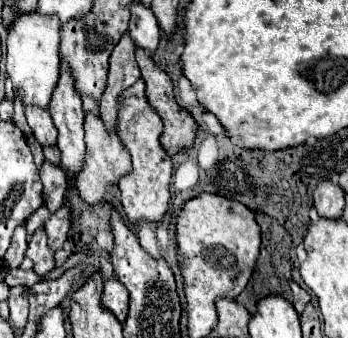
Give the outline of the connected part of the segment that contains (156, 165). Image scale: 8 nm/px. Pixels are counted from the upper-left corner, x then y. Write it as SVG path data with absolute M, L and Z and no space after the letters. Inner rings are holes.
M138 79L126 93L122 95L122 107L118 113L118 137L122 145L132 155L132 173L122 177L118 187L122 191L122 207L132 225L140 221L160 223L168 211L170 203L170 179L172 179L172 159L160 145L162 121L158 113L146 99L146 85Z

